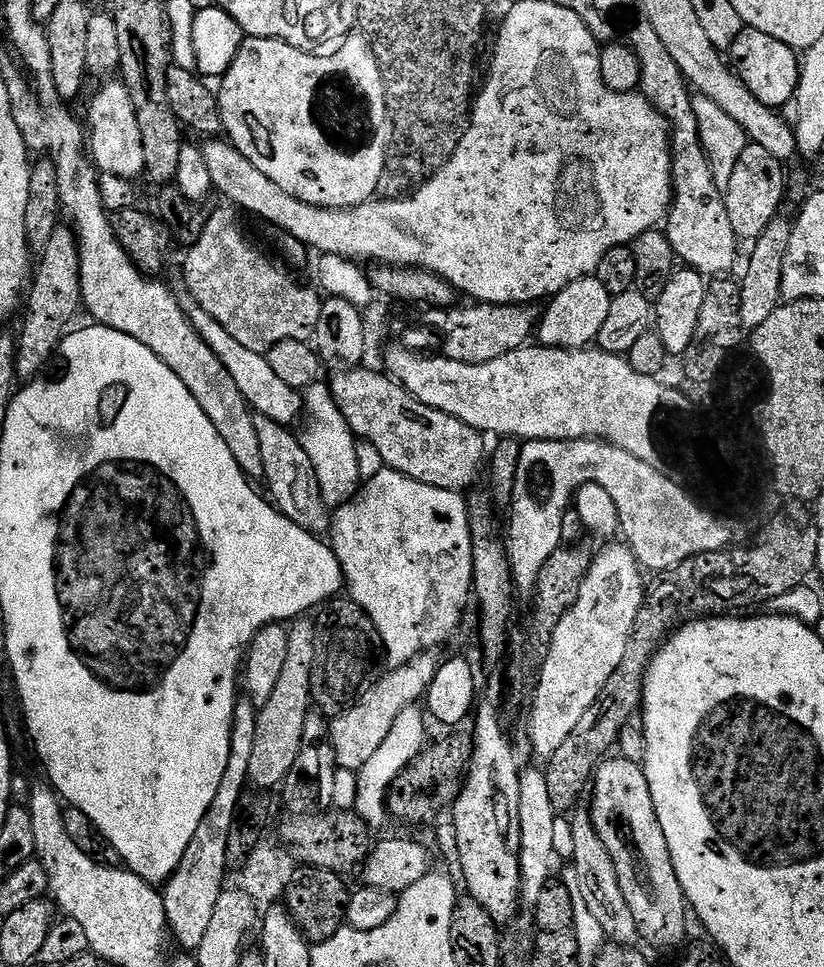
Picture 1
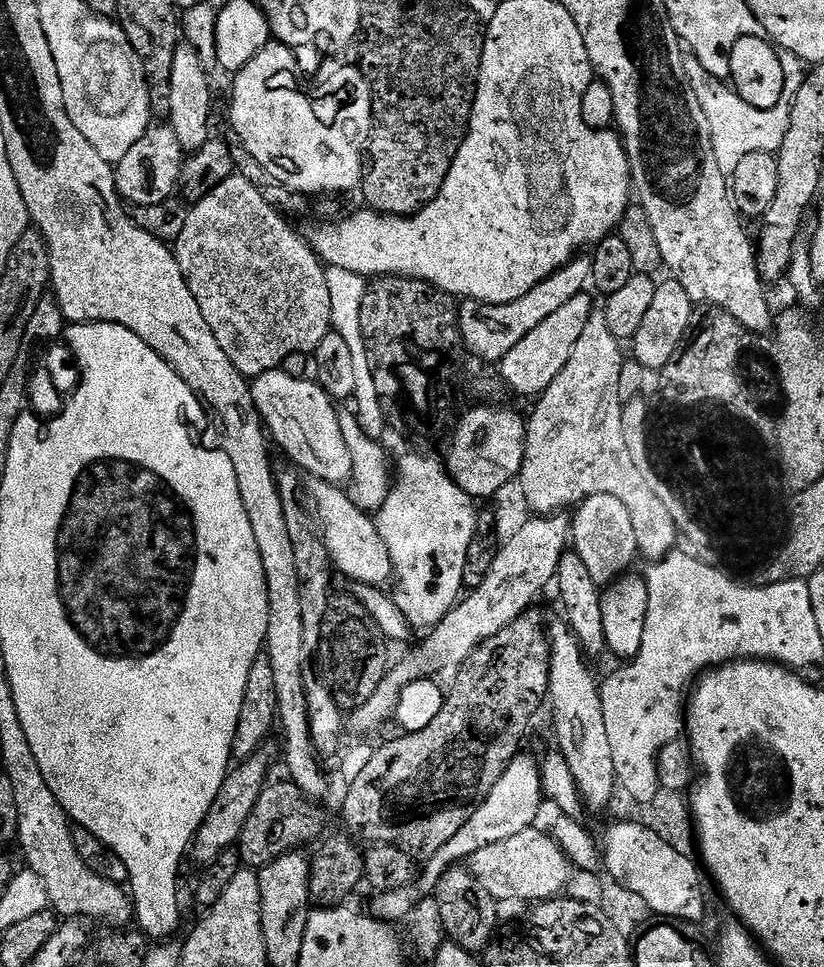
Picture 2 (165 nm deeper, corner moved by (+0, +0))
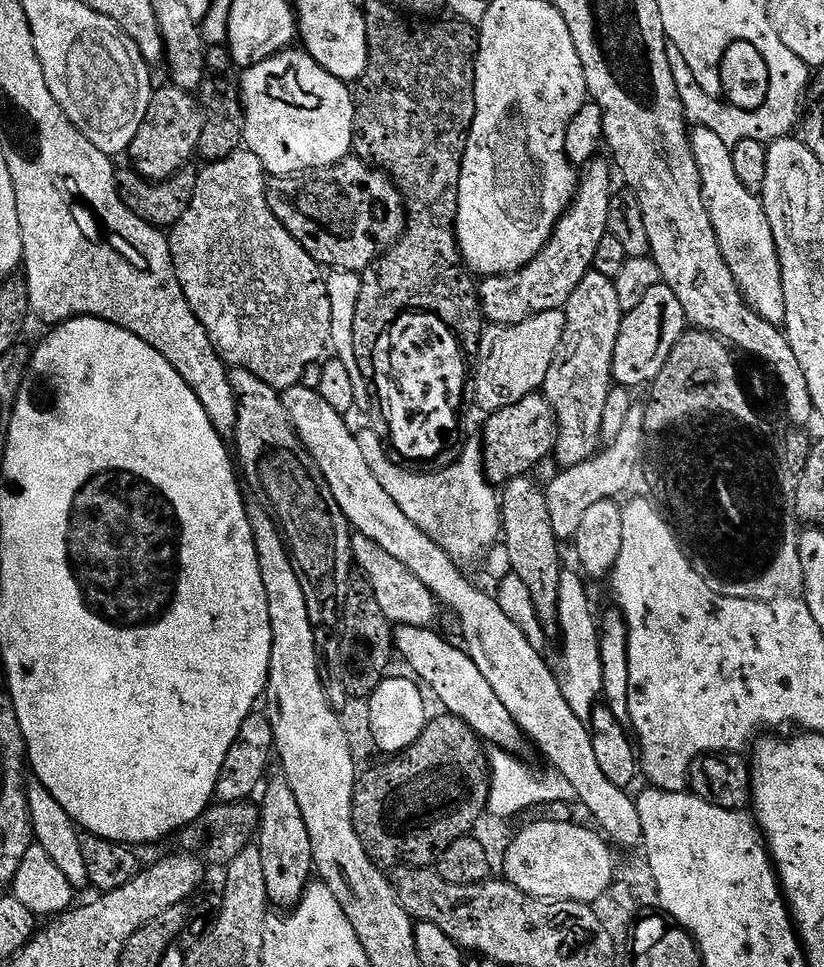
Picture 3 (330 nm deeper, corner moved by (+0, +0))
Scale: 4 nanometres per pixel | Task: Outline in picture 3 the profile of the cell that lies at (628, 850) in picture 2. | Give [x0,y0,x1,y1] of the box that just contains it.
[393,625,524,752]

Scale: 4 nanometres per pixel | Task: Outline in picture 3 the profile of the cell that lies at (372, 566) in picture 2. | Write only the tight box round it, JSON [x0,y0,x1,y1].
[352,534,438,628]

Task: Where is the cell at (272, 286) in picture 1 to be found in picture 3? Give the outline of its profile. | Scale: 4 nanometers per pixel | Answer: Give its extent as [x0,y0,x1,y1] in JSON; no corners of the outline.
[167,150,332,390]

